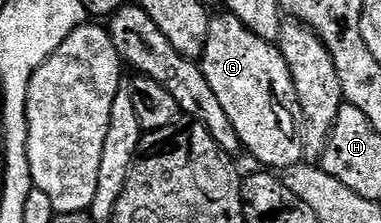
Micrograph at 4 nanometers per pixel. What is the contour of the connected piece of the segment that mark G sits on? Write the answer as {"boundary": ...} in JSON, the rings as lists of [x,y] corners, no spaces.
{"boundary":[[[215,16],[209,26],[201,67],[205,82],[221,101],[240,145],[267,170],[286,170],[304,163],[301,113],[289,66],[270,40],[257,38],[235,16]]]}

